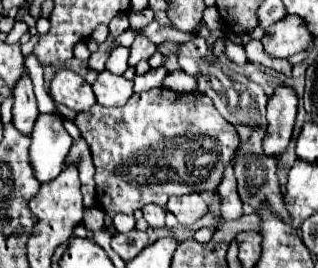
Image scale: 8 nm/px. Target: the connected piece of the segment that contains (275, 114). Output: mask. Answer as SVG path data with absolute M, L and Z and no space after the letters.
M277 86L267 104L267 132L263 138L263 152L267 156L281 156L291 140L297 114L297 96L287 86Z

